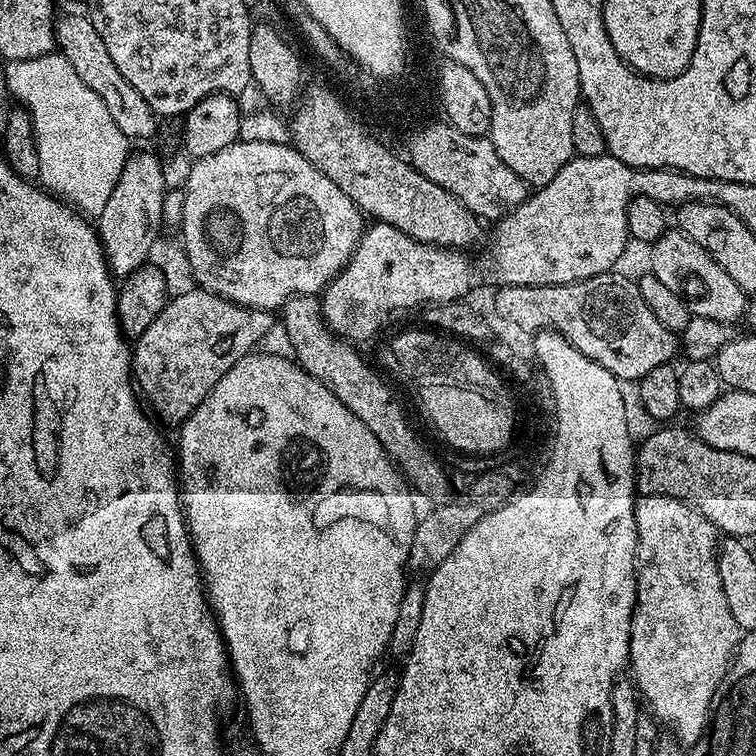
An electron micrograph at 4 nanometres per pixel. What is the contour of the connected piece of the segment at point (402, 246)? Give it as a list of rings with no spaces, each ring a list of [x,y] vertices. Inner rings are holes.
[[[372,222],[365,227],[348,264],[334,279],[329,280],[328,287],[324,289],[322,293],[323,320],[337,336],[346,341],[368,340],[383,326],[384,319],[395,308],[418,307],[419,309],[421,306],[460,302],[465,299],[472,287],[478,287],[481,283],[482,277],[476,269],[475,262],[463,251],[420,242],[402,234],[402,230],[394,226]]]

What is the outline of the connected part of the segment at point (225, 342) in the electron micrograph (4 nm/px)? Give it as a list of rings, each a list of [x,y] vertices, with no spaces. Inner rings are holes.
[[[193,288],[180,293],[178,296],[173,295],[167,302],[166,306],[154,318],[154,322],[150,322],[150,326],[146,326],[146,330],[142,335],[135,337],[134,347],[132,348],[132,371],[134,373],[135,383],[138,385],[138,392],[146,401],[147,407],[151,409],[157,417],[161,416],[168,424],[173,426],[179,425],[188,419],[190,413],[210,394],[210,390],[214,390],[214,386],[222,378],[222,374],[226,374],[226,370],[230,370],[230,366],[234,366],[234,362],[238,362],[242,357],[247,356],[249,352],[257,347],[256,344],[268,331],[272,328],[273,313],[267,309],[247,308],[244,305],[236,304],[232,300],[226,299],[224,296],[214,295],[203,288]]]

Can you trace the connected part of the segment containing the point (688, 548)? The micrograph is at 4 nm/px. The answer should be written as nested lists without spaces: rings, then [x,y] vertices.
[[[645,496],[636,505],[636,607],[630,630],[628,662],[647,711],[661,725],[672,728],[681,745],[699,745],[708,727],[712,699],[732,665],[742,635],[726,606],[719,574],[718,529],[700,511],[673,496]]]

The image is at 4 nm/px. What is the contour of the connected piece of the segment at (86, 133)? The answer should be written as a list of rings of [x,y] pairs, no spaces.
[[[53,50],[44,56],[13,60],[3,69],[6,74],[8,91],[16,96],[21,105],[28,110],[33,120],[34,138],[37,142],[39,183],[53,196],[72,205],[89,218],[99,217],[102,206],[106,206],[108,194],[108,132],[116,132],[114,118],[110,118],[102,98],[78,78],[74,66],[59,51]]]

